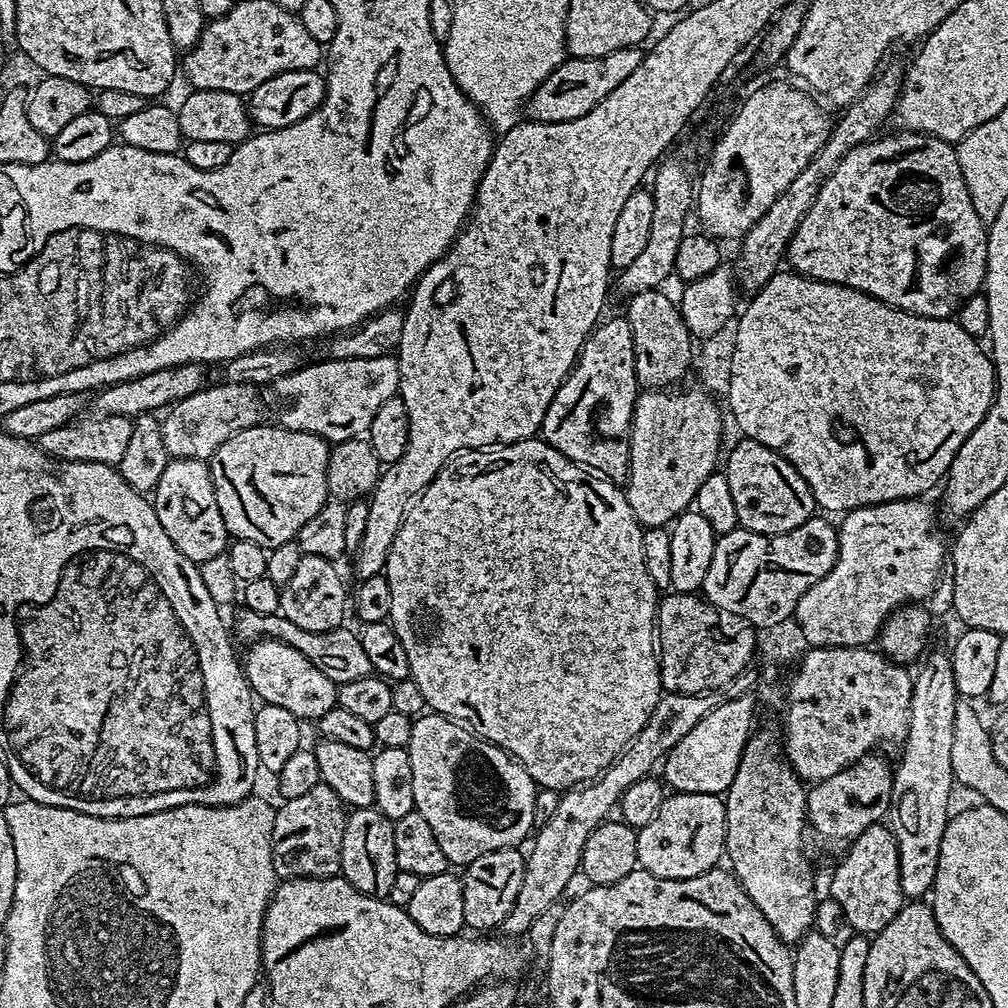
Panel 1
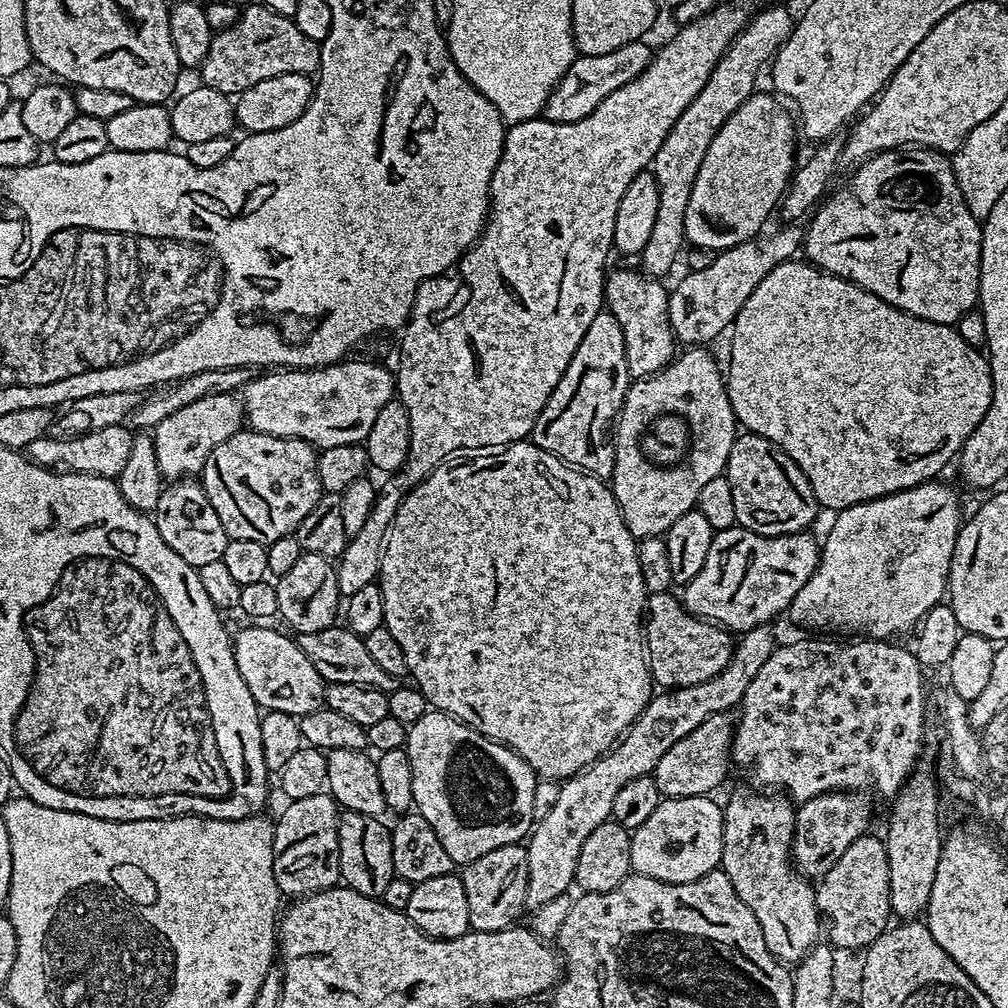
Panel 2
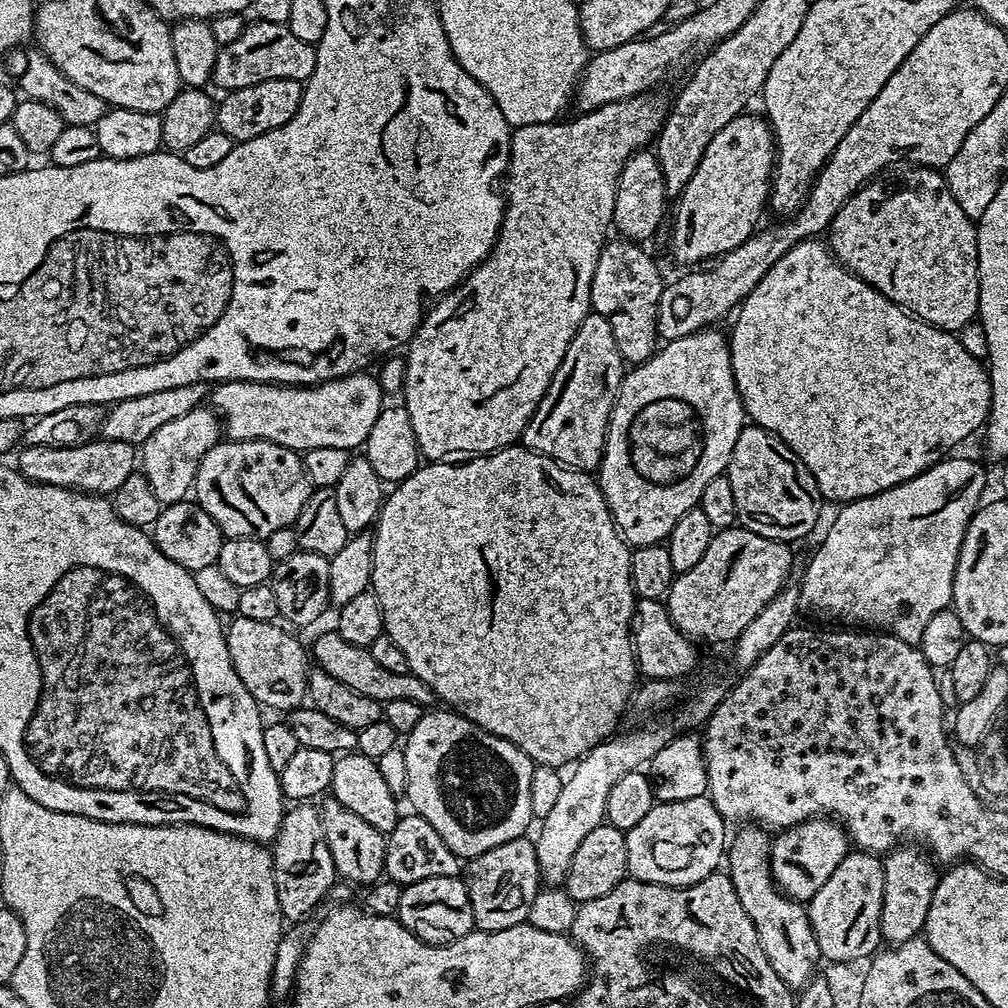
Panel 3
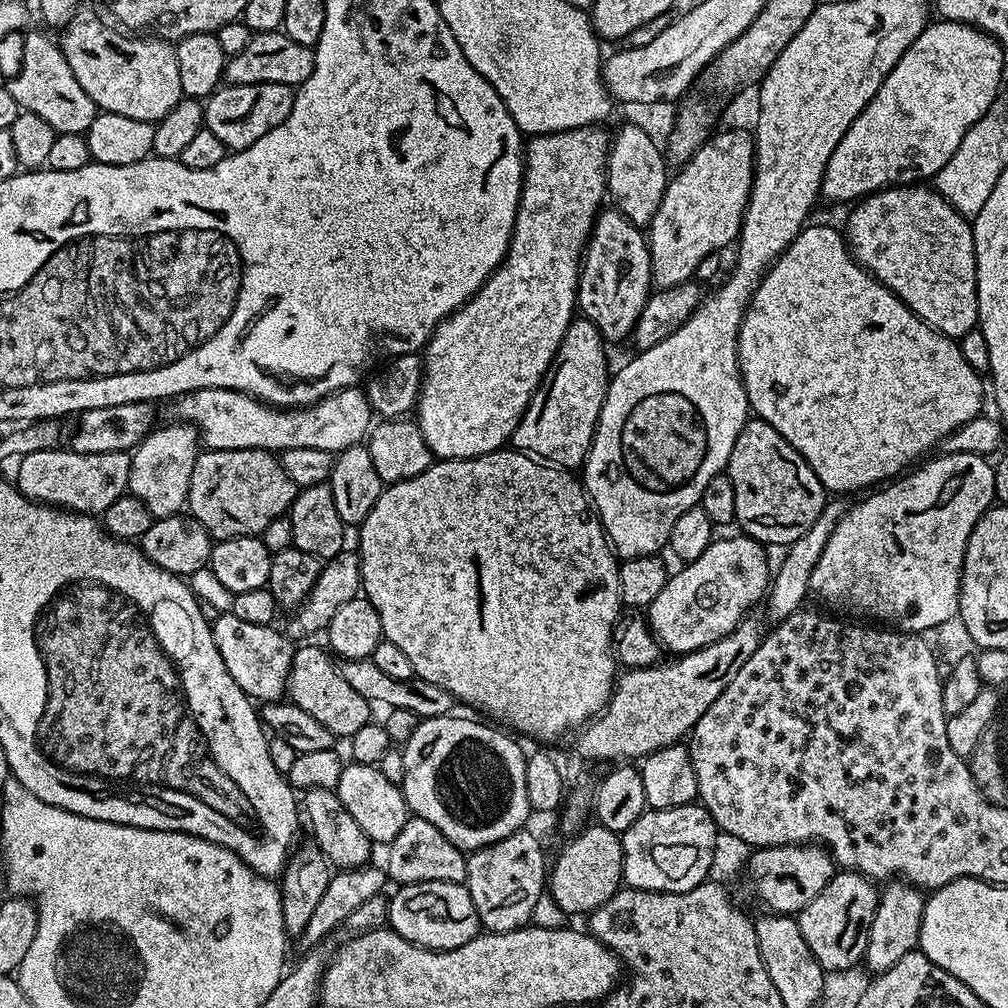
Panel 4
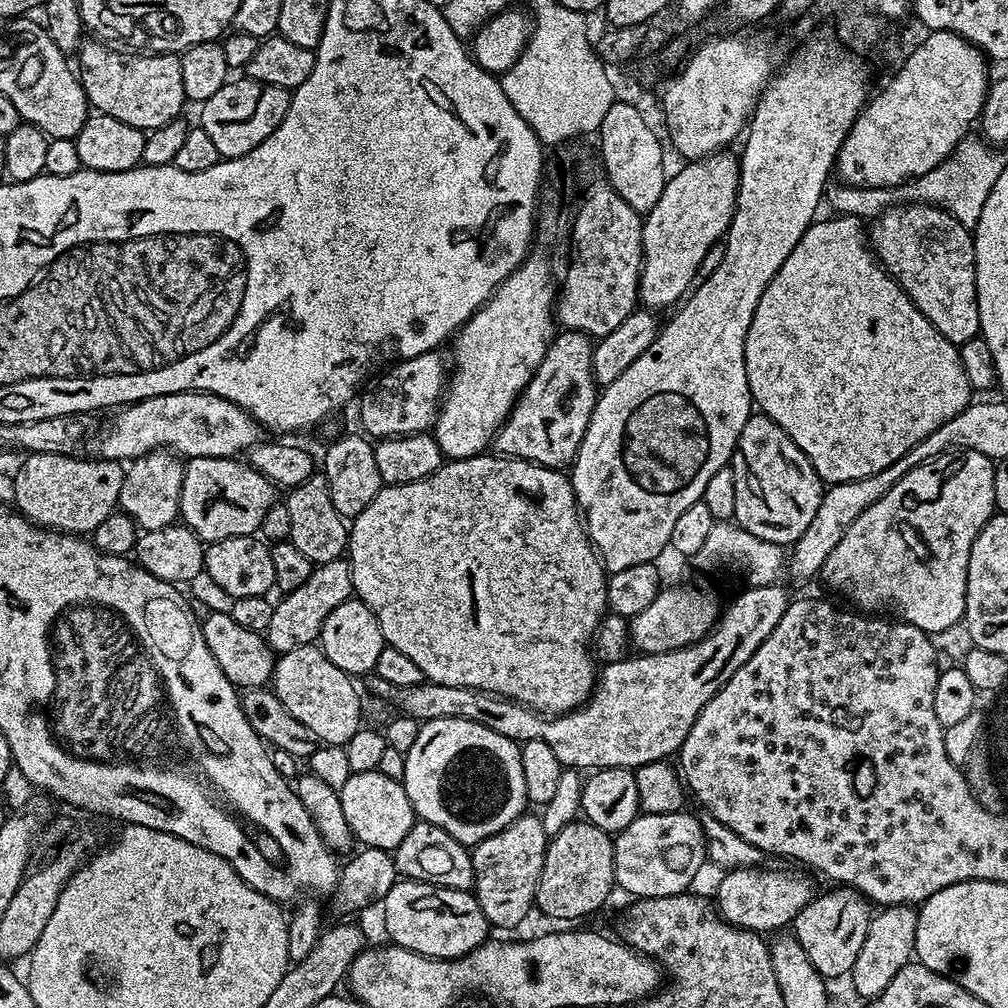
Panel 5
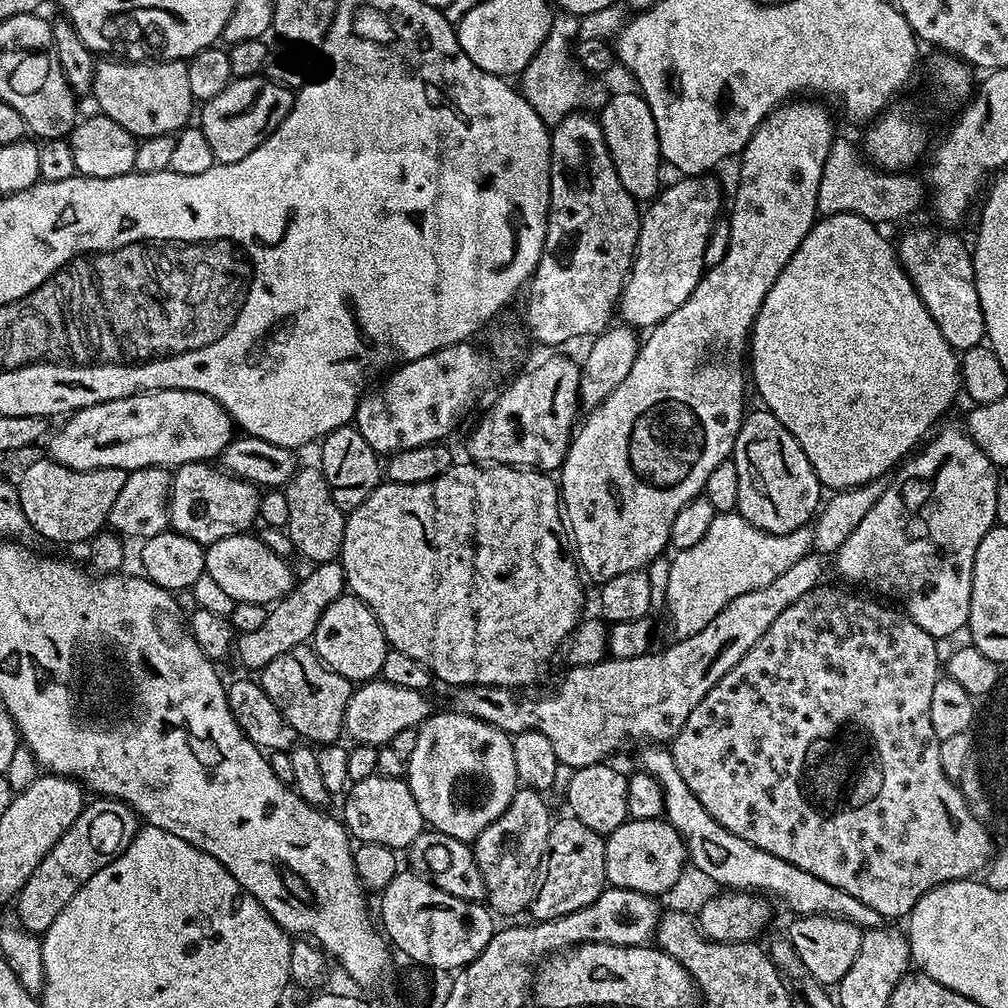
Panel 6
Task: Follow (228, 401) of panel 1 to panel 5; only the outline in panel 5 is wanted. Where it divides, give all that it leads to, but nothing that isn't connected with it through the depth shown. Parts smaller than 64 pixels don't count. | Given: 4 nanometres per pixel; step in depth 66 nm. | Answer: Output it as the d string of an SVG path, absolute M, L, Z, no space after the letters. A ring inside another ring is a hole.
M167 450L147 452L127 465L122 482L122 494L118 505L119 511L125 512L136 521L137 529L149 532L162 530L177 523L180 515L182 498L182 478L185 461L176 453Z

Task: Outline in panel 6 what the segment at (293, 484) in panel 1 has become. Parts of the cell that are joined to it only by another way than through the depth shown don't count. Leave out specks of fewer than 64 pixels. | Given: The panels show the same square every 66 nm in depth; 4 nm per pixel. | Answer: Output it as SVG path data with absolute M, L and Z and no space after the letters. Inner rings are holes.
M208 462L199 464L182 464L172 472L172 492L168 495L168 523L171 531L186 538L194 538L199 544L210 545L227 536L239 536L247 533L260 515L261 489L255 484L239 480L229 472L221 470Z

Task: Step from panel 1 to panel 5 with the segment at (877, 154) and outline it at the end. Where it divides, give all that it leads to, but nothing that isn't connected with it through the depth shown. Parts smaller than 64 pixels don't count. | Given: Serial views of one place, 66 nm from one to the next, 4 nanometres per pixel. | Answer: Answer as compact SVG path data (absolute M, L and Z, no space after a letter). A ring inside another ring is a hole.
M897 204L870 224L870 247L879 263L906 290L922 314L951 344L962 345L980 335L976 297L976 242L973 233L958 218L930 204Z

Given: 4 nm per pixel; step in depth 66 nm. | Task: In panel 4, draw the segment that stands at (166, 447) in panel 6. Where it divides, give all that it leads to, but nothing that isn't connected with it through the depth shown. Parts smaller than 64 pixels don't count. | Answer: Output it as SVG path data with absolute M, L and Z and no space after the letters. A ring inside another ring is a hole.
M360 386L331 392L317 404L303 408L277 408L263 400L255 400L245 392L235 392L229 388L203 388L186 392L175 404L176 412L180 415L177 417L199 432L203 447L208 450L261 448L279 454L295 448L313 448L339 454L361 443L374 420L367 391Z

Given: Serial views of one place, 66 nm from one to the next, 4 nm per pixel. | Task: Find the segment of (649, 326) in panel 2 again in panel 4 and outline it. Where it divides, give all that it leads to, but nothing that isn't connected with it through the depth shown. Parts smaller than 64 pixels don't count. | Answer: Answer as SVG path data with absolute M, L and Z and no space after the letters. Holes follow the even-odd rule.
M601 211L580 265L580 281L576 284L579 315L591 322L605 341L627 341L653 291L652 255L641 225L630 222L618 211Z

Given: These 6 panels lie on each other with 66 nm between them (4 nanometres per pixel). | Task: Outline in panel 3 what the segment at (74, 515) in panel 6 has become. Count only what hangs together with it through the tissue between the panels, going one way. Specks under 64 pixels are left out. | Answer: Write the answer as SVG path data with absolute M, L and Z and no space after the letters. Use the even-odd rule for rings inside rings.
M93 438L84 444L69 448L24 446L19 452L20 457L14 464L26 479L39 484L75 488L78 492L111 494L116 492L118 486L122 486L122 482L126 482L126 478L130 478L130 474L138 468L137 445L103 438Z

